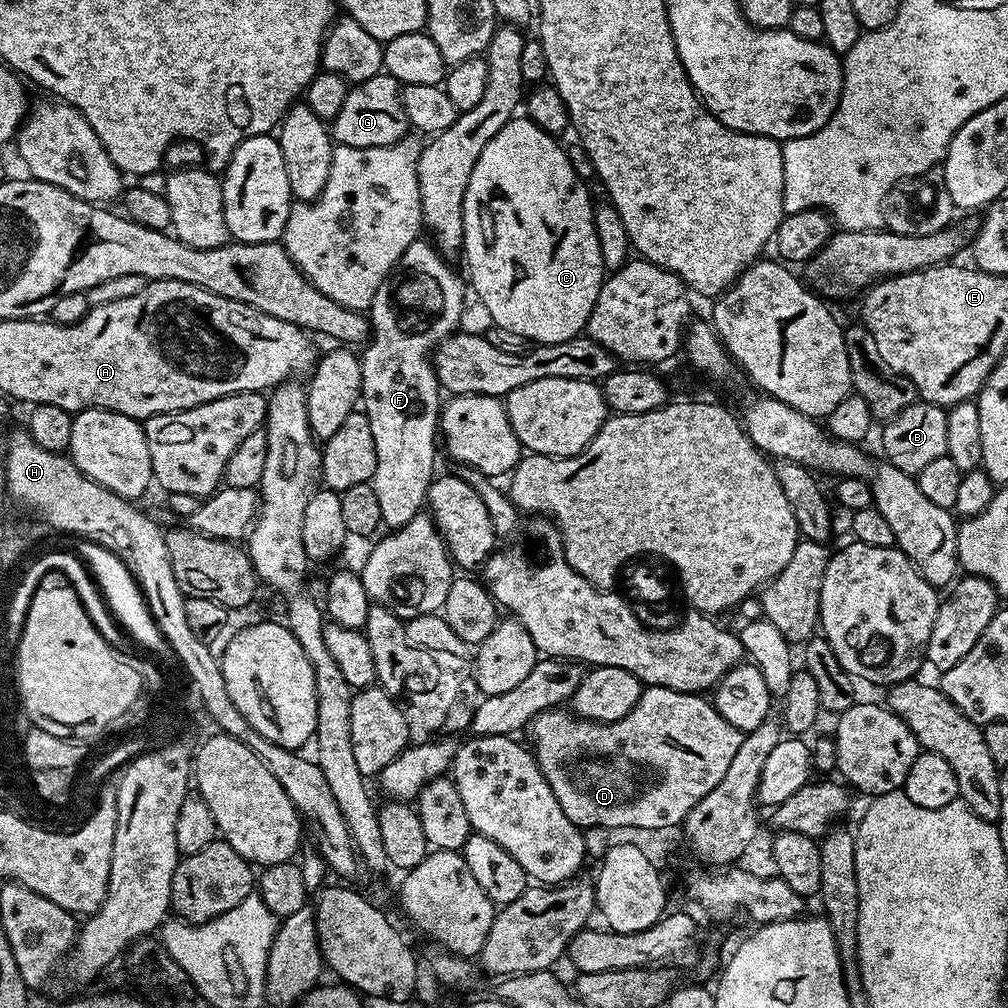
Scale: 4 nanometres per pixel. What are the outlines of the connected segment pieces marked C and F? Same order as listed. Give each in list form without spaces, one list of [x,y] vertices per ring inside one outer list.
[[[513,118],[486,142],[486,150],[478,154],[478,162],[474,162],[474,174],[470,174],[470,182],[466,186],[464,195],[464,246],[462,249],[462,260],[468,263],[467,279],[470,288],[476,291],[478,299],[484,303],[488,311],[491,323],[497,328],[514,330],[514,334],[522,334],[522,338],[531,340],[536,344],[557,344],[566,342],[570,338],[581,335],[585,331],[588,319],[591,318],[595,303],[598,302],[598,294],[604,284],[606,269],[602,262],[602,250],[598,246],[598,234],[594,230],[594,200],[588,197],[588,188],[580,181],[576,168],[572,165],[570,157],[564,153],[564,148],[559,144],[560,140],[555,135],[548,133],[545,129],[529,118]]]
[[[417,238],[403,252],[398,267],[380,284],[368,309],[370,339],[363,349],[360,362],[360,399],[362,411],[370,422],[370,434],[374,434],[376,465],[370,483],[374,486],[374,494],[378,494],[383,527],[388,530],[406,526],[406,522],[410,522],[410,518],[417,516],[425,507],[428,488],[437,471],[436,448],[438,452],[442,389],[440,379],[432,368],[431,355],[445,338],[461,327],[464,288],[466,292],[463,277],[450,270],[447,264],[447,259],[436,251],[434,244],[427,239]]]

